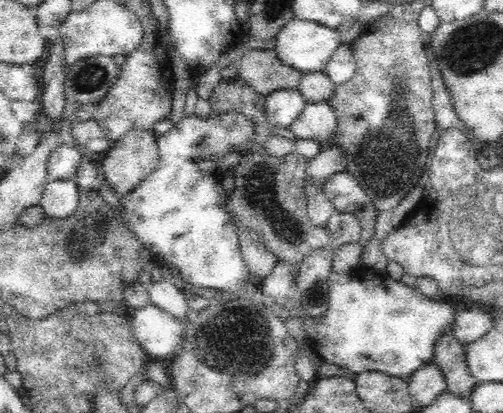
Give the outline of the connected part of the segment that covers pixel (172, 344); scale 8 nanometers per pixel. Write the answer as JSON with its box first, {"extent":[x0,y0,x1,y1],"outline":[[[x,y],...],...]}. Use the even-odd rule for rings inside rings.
{"extent":[129,304,183,359],"outline":[[[155,304],[129,312],[135,339],[151,359],[173,356],[183,338],[183,324]]]}

